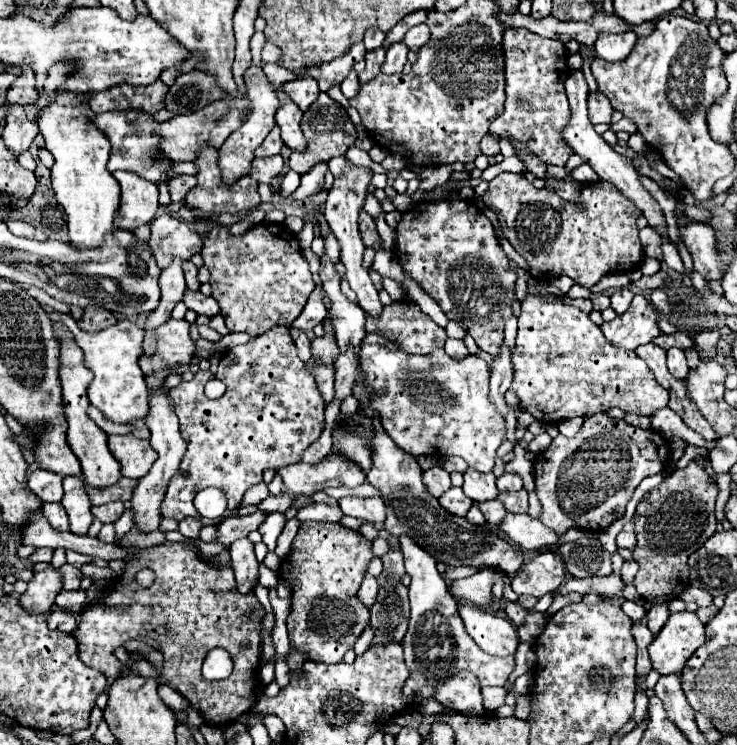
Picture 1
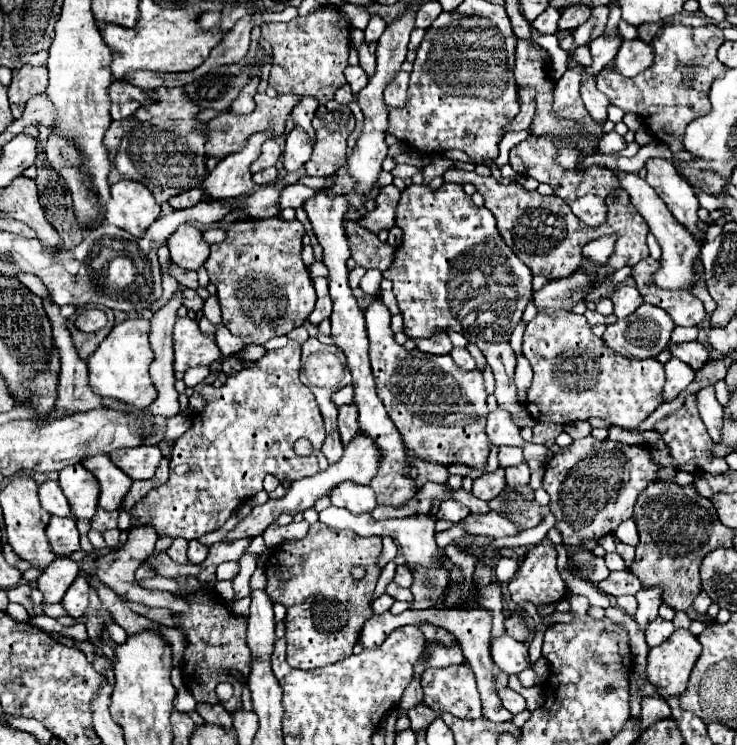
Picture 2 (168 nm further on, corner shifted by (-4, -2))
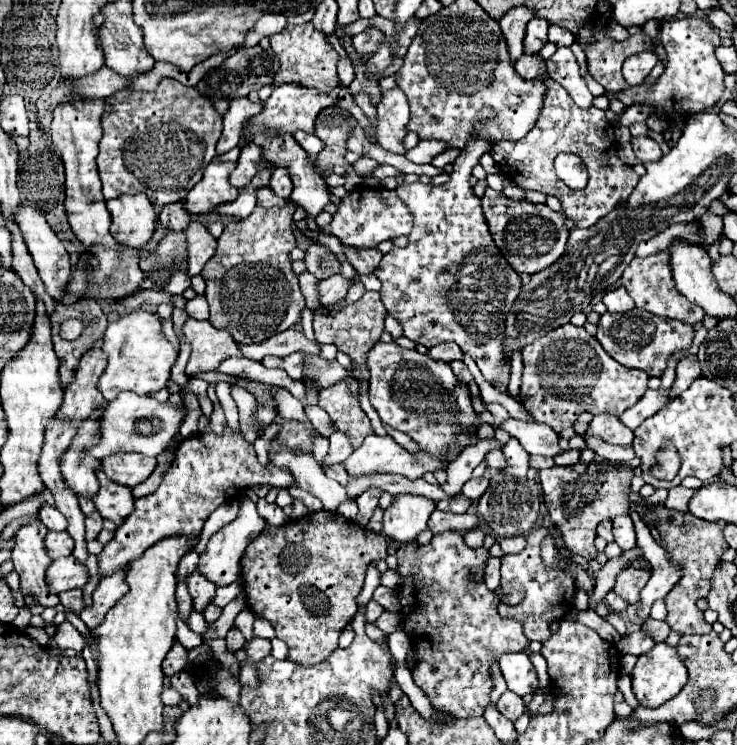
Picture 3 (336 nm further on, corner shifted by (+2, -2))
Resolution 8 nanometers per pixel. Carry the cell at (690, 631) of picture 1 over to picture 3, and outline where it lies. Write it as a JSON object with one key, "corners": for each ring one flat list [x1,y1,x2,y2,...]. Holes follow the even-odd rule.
{"corners":[[666,642,656,644,650,652,638,656,632,672,632,688,640,706,662,706,674,698,684,684,688,674,678,650]]}

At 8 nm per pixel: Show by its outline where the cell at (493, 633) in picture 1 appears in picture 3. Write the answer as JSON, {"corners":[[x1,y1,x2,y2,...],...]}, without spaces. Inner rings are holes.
{"corners":[[504,652,500,654,498,662,506,678,508,690,520,696,534,692,534,688,538,686,538,678,536,678,536,670,526,652]]}

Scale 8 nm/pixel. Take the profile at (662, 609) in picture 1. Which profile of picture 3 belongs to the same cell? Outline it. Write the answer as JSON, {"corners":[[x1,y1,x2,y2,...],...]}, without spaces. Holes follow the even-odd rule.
{"corners":[[636,630,628,636,622,636,616,644,616,648,622,652,622,654,634,654,634,656,640,656,640,654,646,654,648,650,652,650,656,646,656,640,646,634,644,630]]}

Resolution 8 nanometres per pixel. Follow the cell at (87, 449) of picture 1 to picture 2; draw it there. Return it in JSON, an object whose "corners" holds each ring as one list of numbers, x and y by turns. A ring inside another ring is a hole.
{"corners":[[98,454,82,462,100,482,100,508,120,510,122,498,128,494,132,480,112,464,108,454]]}

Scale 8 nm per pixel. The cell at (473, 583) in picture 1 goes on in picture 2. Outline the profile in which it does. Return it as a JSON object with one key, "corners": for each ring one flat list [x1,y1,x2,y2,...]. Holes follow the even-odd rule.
{"corners":[[500,558,496,564,496,578,500,582,510,582,514,572,518,570,518,562,512,558]]}

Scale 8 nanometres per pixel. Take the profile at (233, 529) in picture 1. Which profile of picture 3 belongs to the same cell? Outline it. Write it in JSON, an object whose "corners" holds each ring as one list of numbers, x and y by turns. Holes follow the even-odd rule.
{"corners":[[194,570,190,576,186,576,186,586,194,600,194,610,200,610,200,612,210,604,210,600,214,598,214,592,216,592,216,586,206,576,202,576,198,570]]}

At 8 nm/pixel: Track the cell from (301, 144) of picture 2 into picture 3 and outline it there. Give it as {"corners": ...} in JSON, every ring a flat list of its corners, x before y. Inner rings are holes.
{"corners":[[278,166,274,170,272,180,270,180,270,188,276,190,276,194,280,194,282,198,290,196,290,192,292,192,292,180,290,180,290,174,288,174,286,166]]}

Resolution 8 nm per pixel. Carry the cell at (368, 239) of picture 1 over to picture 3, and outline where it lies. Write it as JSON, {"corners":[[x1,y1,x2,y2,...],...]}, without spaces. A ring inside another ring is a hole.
{"corners":[[342,246,344,250,344,256,348,258,348,262,354,266,354,270,358,274,372,274,374,268,378,266,380,258,382,258,382,252,376,250,376,248,352,248,352,246]]}

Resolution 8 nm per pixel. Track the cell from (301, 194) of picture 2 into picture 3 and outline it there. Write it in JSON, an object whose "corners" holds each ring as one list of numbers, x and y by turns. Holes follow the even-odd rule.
{"corners":[[270,186,260,188,256,192,256,196,258,196,258,206,262,206,262,208,272,208,272,206,282,208,282,206,290,204,290,198,280,198,274,190,270,190]]}

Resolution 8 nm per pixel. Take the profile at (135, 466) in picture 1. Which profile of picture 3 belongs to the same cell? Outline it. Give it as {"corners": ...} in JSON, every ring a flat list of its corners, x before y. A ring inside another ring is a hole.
{"corners":[[112,454,102,460,102,470,110,480,134,488,144,482,156,468,156,458,144,454]]}

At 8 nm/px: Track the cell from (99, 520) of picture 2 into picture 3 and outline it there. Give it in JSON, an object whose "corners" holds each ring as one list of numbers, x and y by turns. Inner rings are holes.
{"corners":[[98,512,86,516,86,540,94,540,102,530,102,524,104,524,104,518]]}

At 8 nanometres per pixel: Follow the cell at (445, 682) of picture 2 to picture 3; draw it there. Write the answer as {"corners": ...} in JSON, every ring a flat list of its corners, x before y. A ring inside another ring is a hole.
{"corners":[[442,532,436,534,426,546,402,546,398,552,398,572,402,576,402,584,396,588,402,598,400,622,404,632,412,638,414,648,418,652,418,666,412,670,414,682,424,690,432,708,442,714,450,714,454,718,470,718,482,716,484,706,490,698,490,662,498,658,502,652,522,652,528,646,528,638,524,636,524,628,514,618,502,618,498,614,498,604,504,602,510,605,519,604,524,598,522,592,512,592,508,595,498,595,490,592,484,586,484,566,490,556,488,550,478,548,472,550,464,544,460,534]]}

